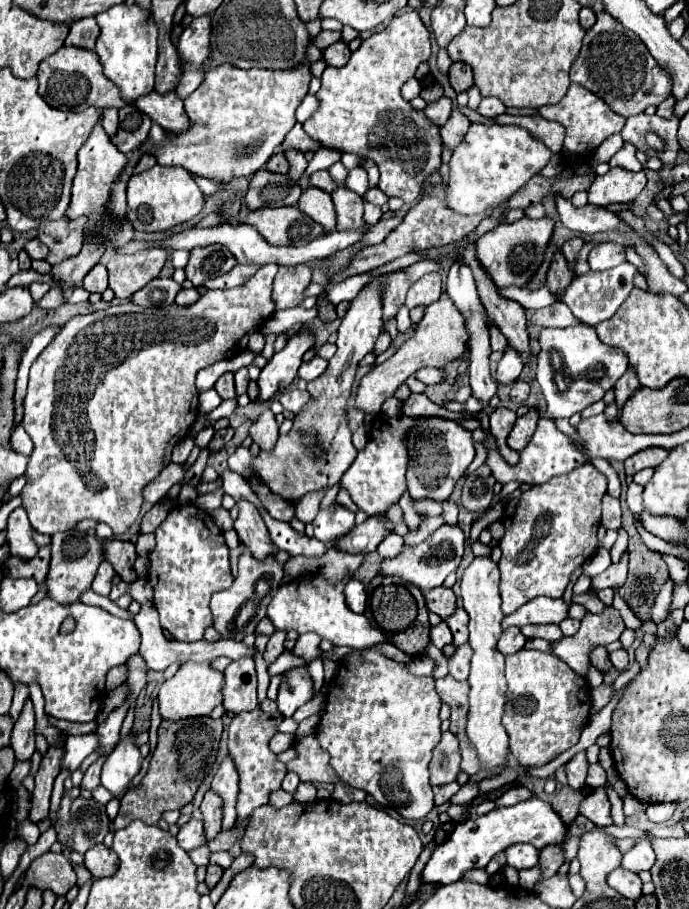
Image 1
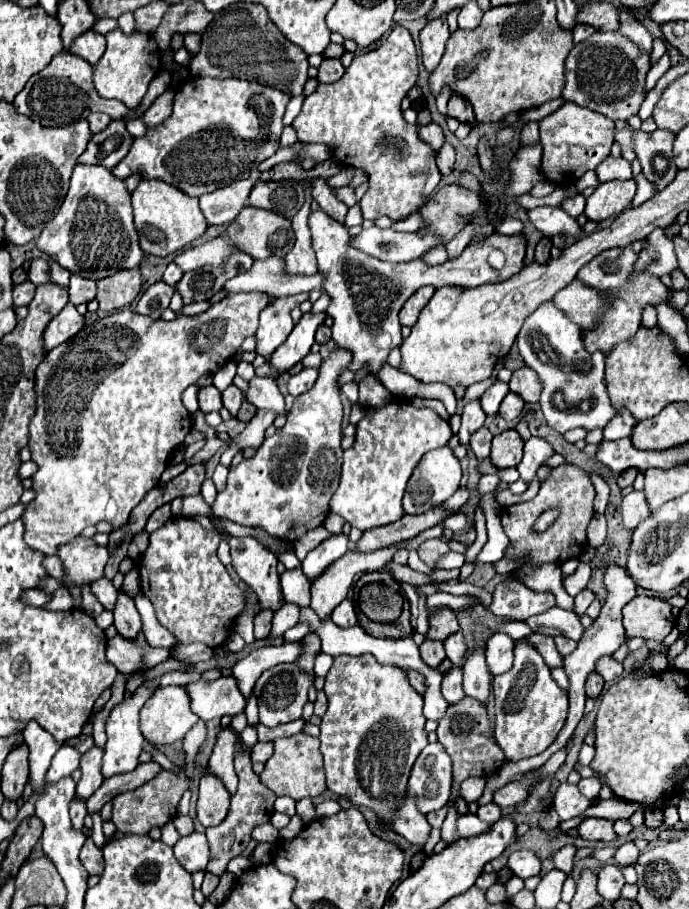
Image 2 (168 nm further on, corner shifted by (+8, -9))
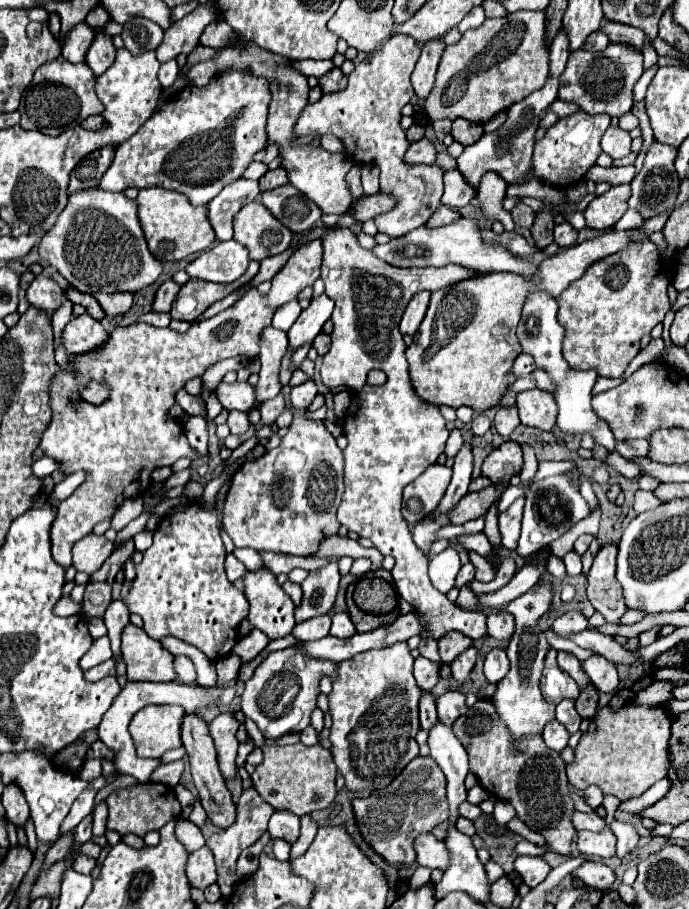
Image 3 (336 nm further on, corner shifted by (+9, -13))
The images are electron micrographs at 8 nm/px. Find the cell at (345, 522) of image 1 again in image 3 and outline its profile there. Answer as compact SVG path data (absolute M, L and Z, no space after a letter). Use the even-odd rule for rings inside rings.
M329 562L325 568L309 572L309 576L301 582L303 602L299 608L295 608L295 620L303 622L313 616L329 614L335 604L339 580L341 574L337 562Z

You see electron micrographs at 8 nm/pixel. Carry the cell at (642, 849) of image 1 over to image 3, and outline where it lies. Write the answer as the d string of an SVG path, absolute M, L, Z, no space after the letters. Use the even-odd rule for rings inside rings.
M613 822L611 830L617 836L617 856L619 858L627 856L639 842L639 836L637 836L635 828L629 826L629 824L623 824L623 822Z

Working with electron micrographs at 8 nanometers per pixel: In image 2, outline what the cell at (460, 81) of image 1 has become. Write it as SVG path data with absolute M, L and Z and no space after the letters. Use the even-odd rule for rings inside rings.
M452 96L448 102L448 116L456 118L462 124L478 124L472 112L472 106L462 98L462 96Z

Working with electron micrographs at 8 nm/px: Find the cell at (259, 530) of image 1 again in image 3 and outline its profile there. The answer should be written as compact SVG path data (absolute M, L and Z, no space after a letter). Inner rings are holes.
M263 566L259 570L247 570L243 582L245 596L251 604L247 616L251 626L263 630L269 640L279 640L291 634L295 626L295 604L277 584L275 574Z

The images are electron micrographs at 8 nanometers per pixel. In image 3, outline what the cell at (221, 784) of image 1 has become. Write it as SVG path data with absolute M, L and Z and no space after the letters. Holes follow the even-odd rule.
M231 712L219 714L209 726L211 738L213 738L215 748L217 748L219 768L221 768L221 774L225 780L233 780L237 774L237 764L235 764L237 746L239 746L237 738L235 738L237 728L239 728L239 722L233 718Z

